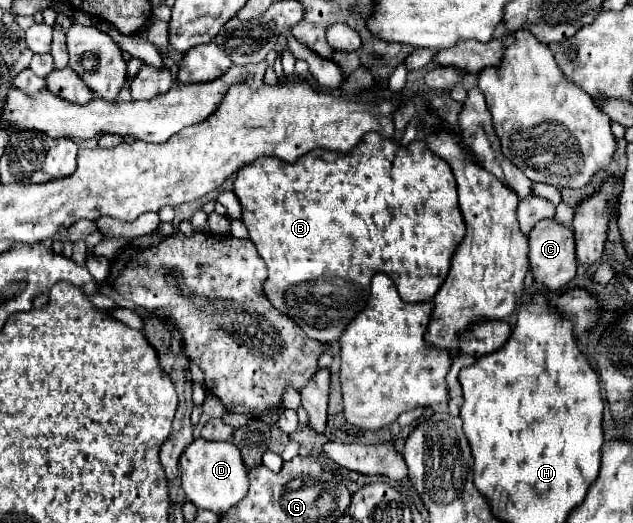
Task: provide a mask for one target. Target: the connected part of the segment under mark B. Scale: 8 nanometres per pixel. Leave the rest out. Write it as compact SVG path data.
M413 95L394 113L393 139L369 133L355 149L355 155L317 149L303 155L293 165L281 159L261 157L237 173L235 195L243 207L243 223L249 229L249 239L269 267L265 295L275 309L289 315L309 337L321 343L337 341L359 309L365 307L375 273L389 275L401 299L409 303L431 301L449 273L457 243L465 237L451 167L441 157L433 155L425 141L413 141L405 147L400 143L413 117L419 119L420 128L427 133L442 124L423 97Z

